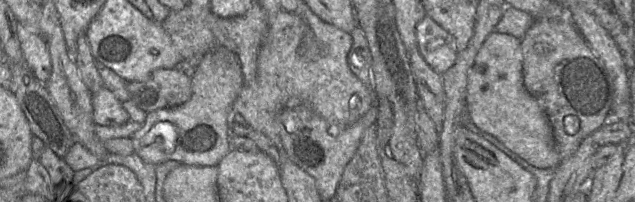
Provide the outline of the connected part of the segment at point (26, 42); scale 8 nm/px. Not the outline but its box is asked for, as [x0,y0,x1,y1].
[17,23,52,84]

